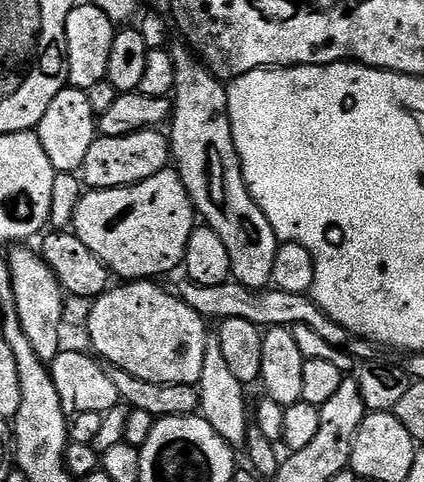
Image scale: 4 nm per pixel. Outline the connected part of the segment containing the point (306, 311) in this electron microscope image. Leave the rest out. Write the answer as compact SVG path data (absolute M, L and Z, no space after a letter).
M182 279L182 284L175 288L176 295L181 297L195 314L199 314L206 322L220 322L231 318L243 318L247 322L266 328L294 328L302 324L315 334L322 336L331 346L339 346L354 362L368 362L374 359L375 345L362 336L353 336L343 326L339 326L327 315L309 294L287 294L283 290L270 287L268 290L248 289L230 279L219 286L199 286L194 280Z

